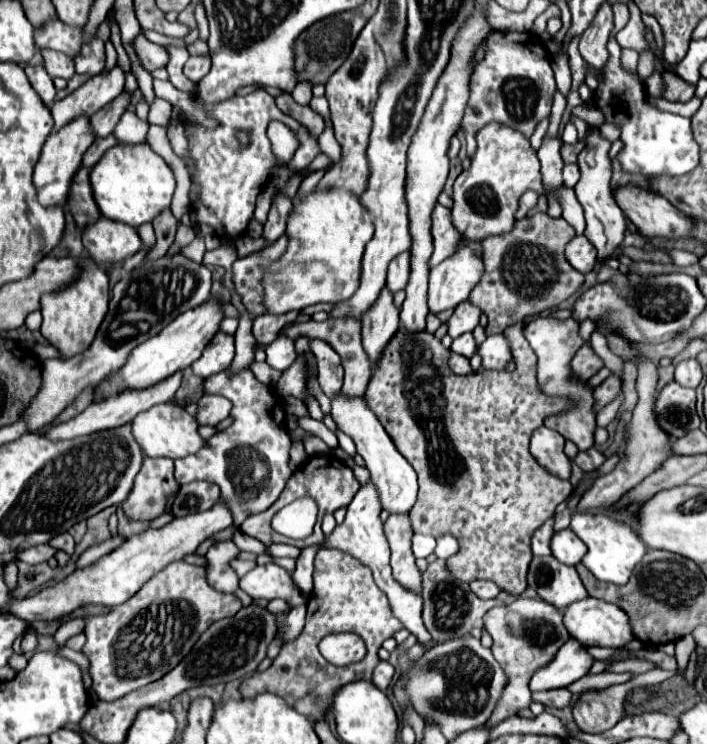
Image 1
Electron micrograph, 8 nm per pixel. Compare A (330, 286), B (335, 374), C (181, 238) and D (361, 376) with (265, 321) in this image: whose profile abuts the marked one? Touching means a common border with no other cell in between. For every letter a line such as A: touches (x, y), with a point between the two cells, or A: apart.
A: touches (283, 313)
B: apart
C: apart
D: touches (286, 325)

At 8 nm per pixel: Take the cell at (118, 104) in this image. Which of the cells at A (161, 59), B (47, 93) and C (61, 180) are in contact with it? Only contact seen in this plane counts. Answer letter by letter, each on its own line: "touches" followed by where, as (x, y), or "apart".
A: apart
B: apart
C: touches (91, 125)

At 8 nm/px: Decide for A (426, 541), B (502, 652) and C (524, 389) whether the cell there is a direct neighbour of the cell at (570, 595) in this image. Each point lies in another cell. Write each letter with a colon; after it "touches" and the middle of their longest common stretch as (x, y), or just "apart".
A: apart
B: touches (550, 604)
C: touches (527, 570)

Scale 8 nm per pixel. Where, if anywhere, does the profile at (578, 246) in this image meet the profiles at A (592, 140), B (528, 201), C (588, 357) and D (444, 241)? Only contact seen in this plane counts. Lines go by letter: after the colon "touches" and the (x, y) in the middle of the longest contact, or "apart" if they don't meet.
A: touches (591, 244)
B: apart
C: apart
D: apart

